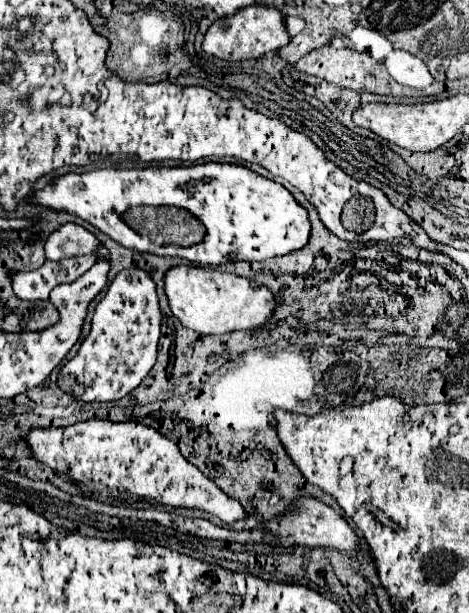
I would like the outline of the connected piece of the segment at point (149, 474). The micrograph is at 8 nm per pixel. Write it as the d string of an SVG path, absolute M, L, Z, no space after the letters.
M88 420L66 428L32 428L24 438L24 442L28 444L32 456L38 462L58 471L57 474L67 476L76 484L84 484L84 488L94 490L94 494L106 492L108 498L124 500L124 502L154 500L162 506L172 506L172 508L196 508L200 512L208 512L220 518L224 524L234 524L248 516L248 512L238 500L230 498L216 484L212 484L212 480L206 474L202 474L194 464L188 464L186 458L180 454L180 448L172 440L168 440L158 430L144 426L136 420L126 422Z

